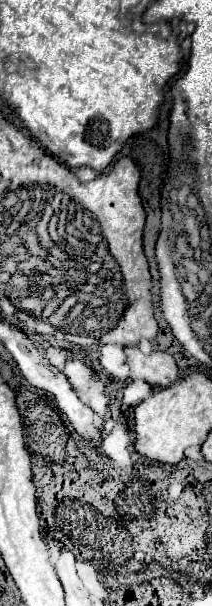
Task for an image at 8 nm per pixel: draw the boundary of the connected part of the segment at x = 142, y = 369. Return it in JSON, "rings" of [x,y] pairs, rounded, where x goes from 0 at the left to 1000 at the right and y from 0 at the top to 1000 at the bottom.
{"rings":[[[590,573],[599,602],[618,606],[618,625],[675,625],[722,639],[778,642],[844,625],[844,609],[797,583],[722,579],[675,586],[656,573]]]}

